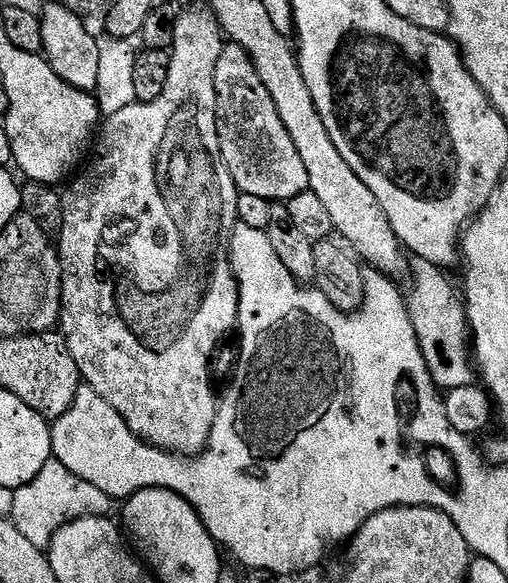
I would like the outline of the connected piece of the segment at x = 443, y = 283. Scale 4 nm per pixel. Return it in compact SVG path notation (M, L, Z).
M413 255L408 270L412 274L412 288L406 292L407 312L437 389L447 392L473 385L476 370L472 359L472 332L467 307L457 287L455 290L441 267L422 257Z

